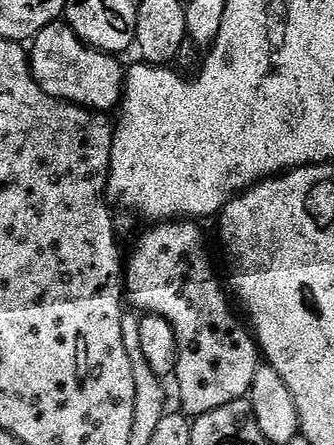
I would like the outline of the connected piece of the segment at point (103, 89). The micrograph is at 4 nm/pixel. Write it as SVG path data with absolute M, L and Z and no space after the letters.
M57 21L46 25L30 43L32 76L42 85L46 93L55 99L77 103L89 111L108 113L119 104L124 86L124 67L107 52L97 51L83 43L68 26L67 22Z

